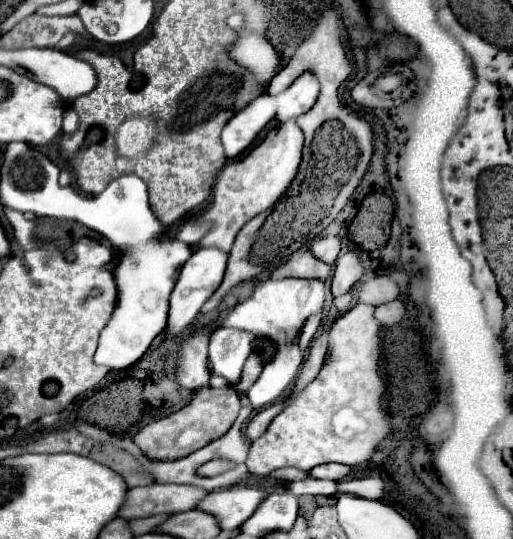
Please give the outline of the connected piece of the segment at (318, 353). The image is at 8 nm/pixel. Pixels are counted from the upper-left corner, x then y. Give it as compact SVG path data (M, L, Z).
M323 332L313 344L311 344L311 352L309 352L309 358L307 362L303 364L303 370L301 370L301 376L297 378L289 398L297 396L299 390L303 390L313 378L317 378L321 366L323 366L323 360L325 360L325 354L327 354L327 332Z

